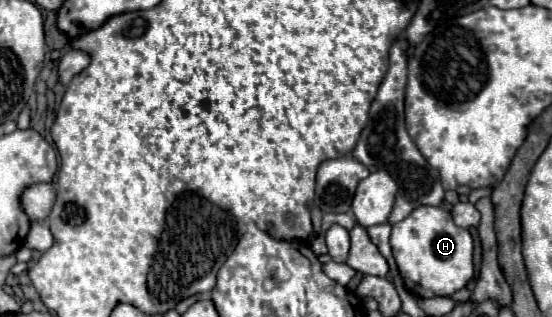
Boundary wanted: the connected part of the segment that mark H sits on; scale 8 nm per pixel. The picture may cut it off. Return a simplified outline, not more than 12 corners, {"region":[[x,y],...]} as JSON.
{"region":[[416,208],[390,246],[418,298],[474,277],[473,239],[450,212]]}

